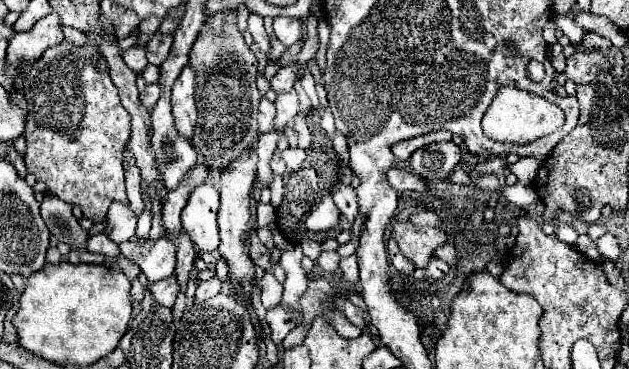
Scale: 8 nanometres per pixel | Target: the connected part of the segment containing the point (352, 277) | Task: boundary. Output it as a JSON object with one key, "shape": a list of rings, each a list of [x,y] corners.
{"shape":[[[350,255],[346,259],[340,261],[340,269],[342,269],[342,277],[350,283],[356,283],[358,281],[358,263],[356,263],[356,255]]]}

